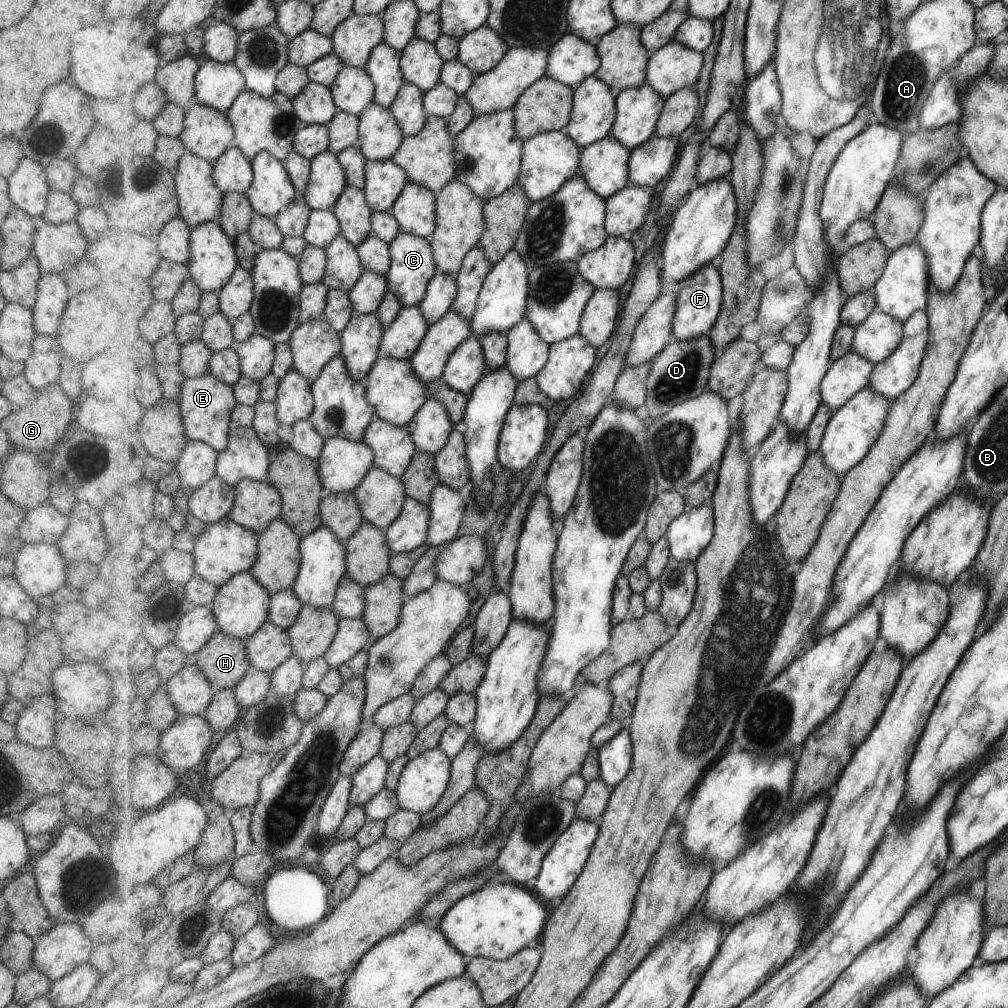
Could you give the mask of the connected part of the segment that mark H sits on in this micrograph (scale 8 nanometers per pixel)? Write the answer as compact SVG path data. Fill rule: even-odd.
M221 631L198 652L195 664L207 675L215 690L234 689L253 667L245 640Z

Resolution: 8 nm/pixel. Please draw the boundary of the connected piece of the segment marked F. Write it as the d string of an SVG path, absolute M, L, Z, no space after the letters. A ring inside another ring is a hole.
M711 264L704 266L697 273L679 283L678 312L674 318L674 338L679 341L692 341L705 337L714 328L722 313L724 286L722 273Z

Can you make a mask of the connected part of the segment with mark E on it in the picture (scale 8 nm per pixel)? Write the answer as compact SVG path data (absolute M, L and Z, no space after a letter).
M211 372L201 378L187 379L183 383L180 405L190 439L211 443L219 452L229 448L232 412L239 405L233 385L227 384Z

